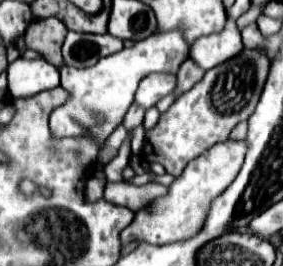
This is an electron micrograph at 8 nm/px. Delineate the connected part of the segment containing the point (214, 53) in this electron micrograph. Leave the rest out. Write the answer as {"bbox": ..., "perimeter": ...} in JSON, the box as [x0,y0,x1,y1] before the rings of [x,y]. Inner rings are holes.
{"bbox":[191,19,243,71],"perimeter":[[[227,19],[227,25],[221,33],[201,37],[191,47],[191,59],[205,71],[221,65],[223,61],[237,57],[243,51],[241,33],[235,29],[235,21]]]}

